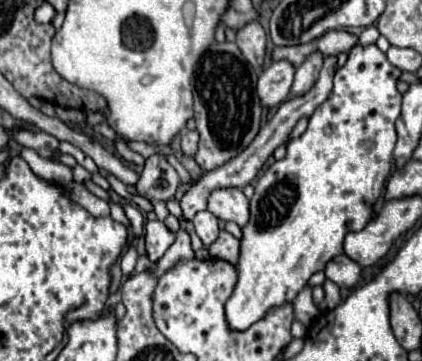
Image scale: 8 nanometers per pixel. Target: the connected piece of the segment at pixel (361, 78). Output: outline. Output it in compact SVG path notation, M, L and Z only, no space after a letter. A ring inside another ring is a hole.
M376 43L354 45L348 51L344 67L336 69L334 89L310 117L308 129L286 143L286 157L274 161L256 181L254 197L250 199L250 221L242 229L242 249L238 283L226 303L228 325L236 331L248 329L262 319L270 307L290 303L308 283L310 275L322 271L330 259L342 253L348 231L360 231L372 217L372 207L386 187L392 167L392 149L396 143L396 119L400 115L402 95L396 89L402 71L388 63Z

